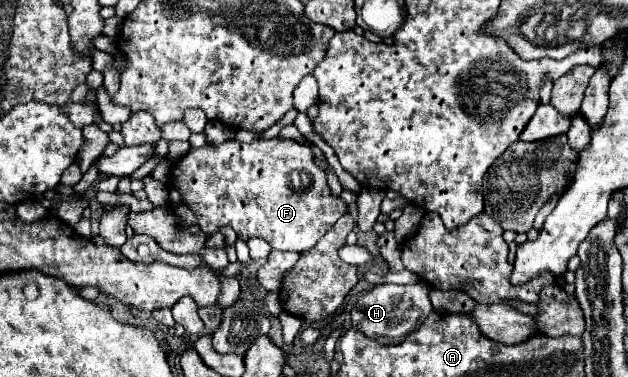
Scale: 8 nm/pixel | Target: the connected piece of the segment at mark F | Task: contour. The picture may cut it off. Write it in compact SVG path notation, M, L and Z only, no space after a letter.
M280 136L272 140L260 138L250 144L228 140L222 144L194 148L184 160L178 160L172 166L166 188L170 192L170 206L180 216L184 226L198 224L206 234L214 234L220 226L230 224L238 234L242 234L244 240L260 236L274 250L304 252L312 248L334 226L334 222L348 212L348 204L340 196L332 194L326 174L318 168L312 150L296 140L284 140Z

